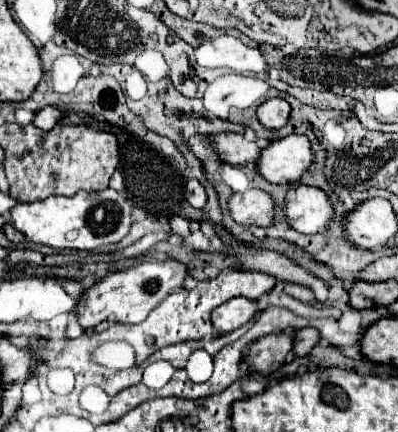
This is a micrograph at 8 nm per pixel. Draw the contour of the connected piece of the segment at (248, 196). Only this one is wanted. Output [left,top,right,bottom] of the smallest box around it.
[227,190,275,228]

